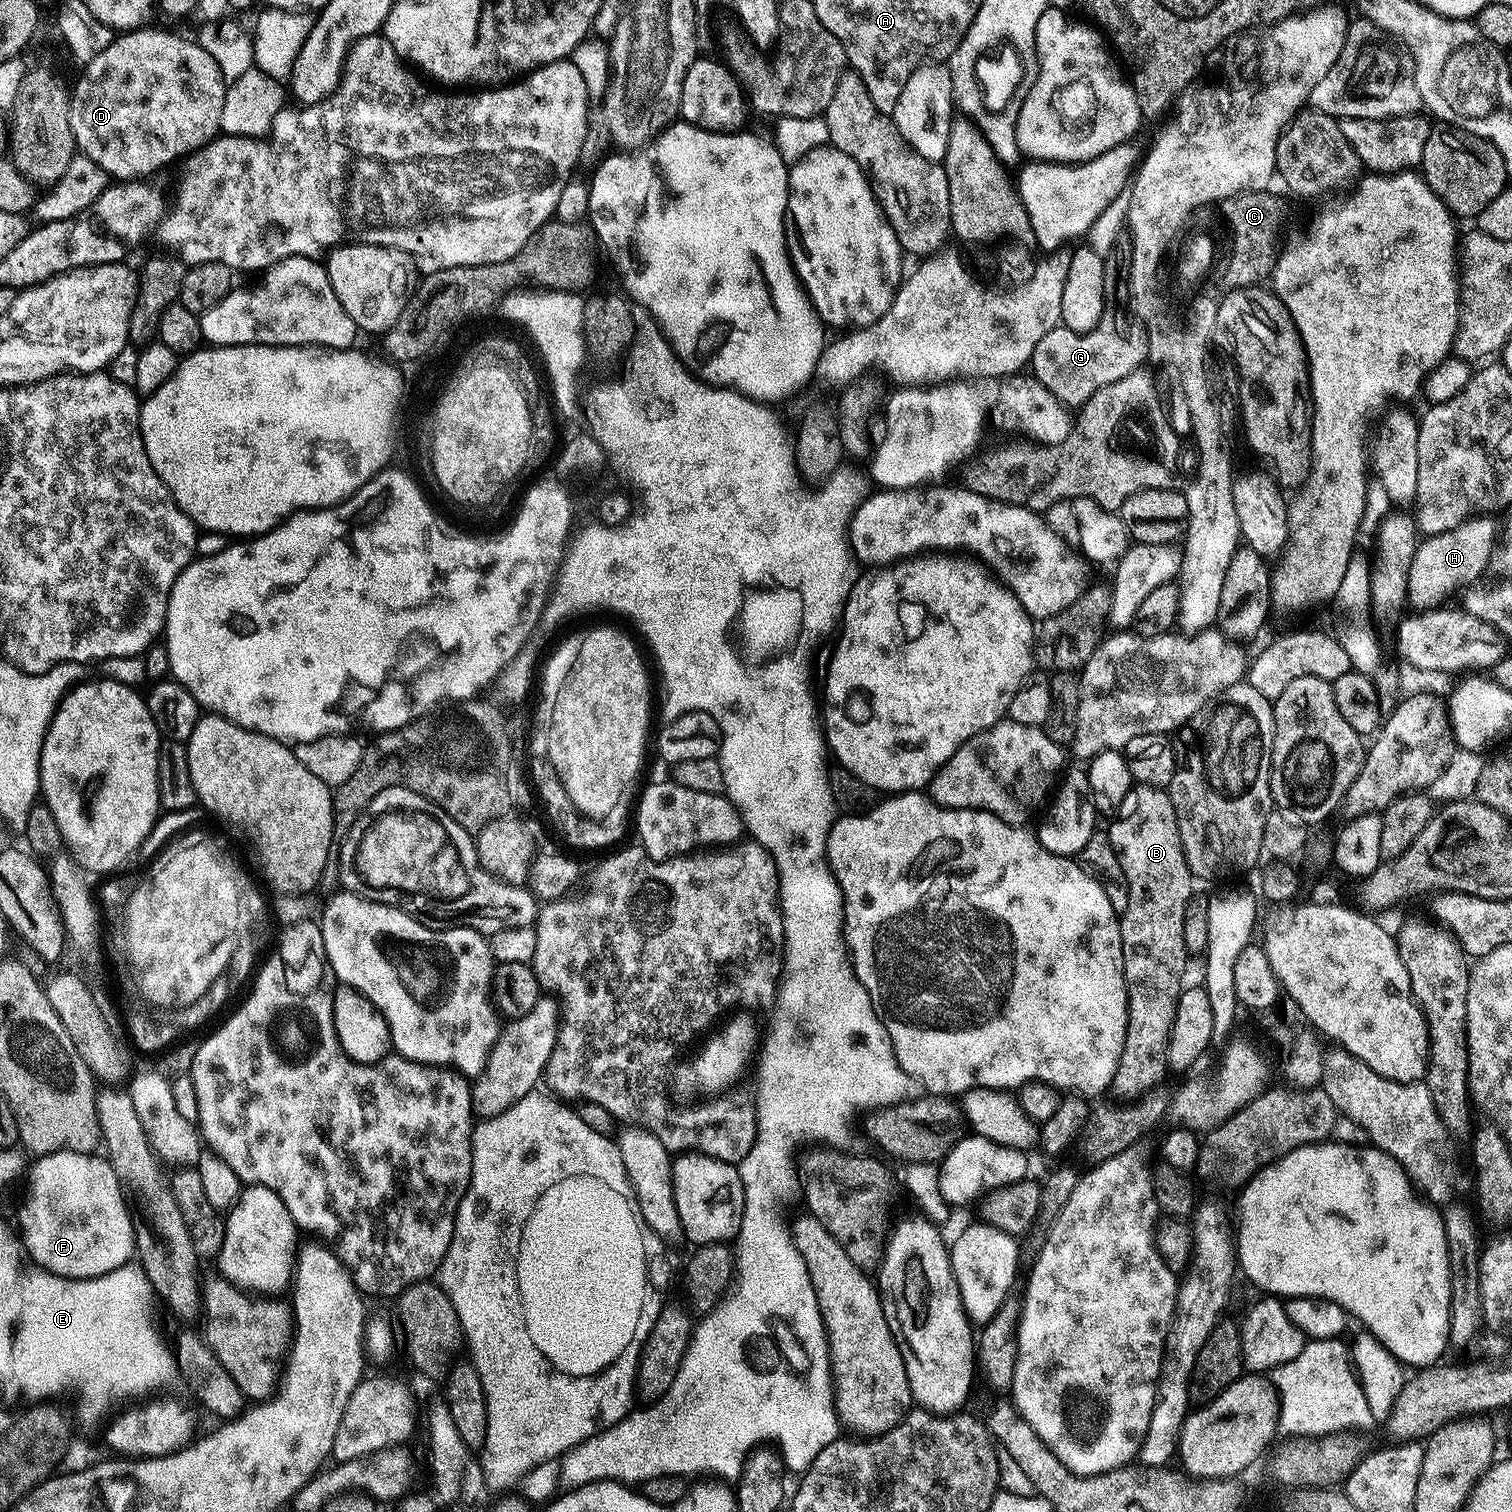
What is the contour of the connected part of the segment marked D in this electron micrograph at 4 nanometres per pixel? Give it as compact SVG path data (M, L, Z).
M145 26L135 30L128 30L113 38L110 46L106 46L106 50L102 50L102 54L98 54L98 58L94 58L81 71L84 73L81 74L80 81L76 84L76 89L73 87L70 92L68 102L70 130L76 139L77 149L83 155L94 158L94 162L98 162L98 166L102 166L102 170L106 170L109 177L115 178L120 182L136 182L141 178L148 178L144 176L158 171L159 168L166 167L167 164L174 163L176 159L179 161L181 158L191 156L199 148L211 144L222 132L220 123L222 122L222 106L226 81L219 70L218 62L195 39L192 39L193 41L187 40L184 36L175 36L172 32L163 32L160 28L152 27Z

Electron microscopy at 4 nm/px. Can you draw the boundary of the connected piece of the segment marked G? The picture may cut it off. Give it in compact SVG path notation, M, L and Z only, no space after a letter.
M1120 234L1104 257L1104 309L1094 330L1075 332L1058 326L1050 330L1050 334L1046 334L1046 338L1042 338L1038 346L1034 346L1030 361L1031 375L1042 382L1042 386L1046 386L1046 390L1050 390L1050 394L1054 394L1054 398L1058 398L1065 406L1086 403L1096 391L1099 393L1126 374L1137 371L1143 365L1140 363L1148 354L1150 356L1149 333L1134 322L1124 304L1120 305L1120 280L1122 284L1131 256L1132 240L1128 234Z

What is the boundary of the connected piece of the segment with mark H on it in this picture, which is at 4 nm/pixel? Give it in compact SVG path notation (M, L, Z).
M1488 514L1474 515L1444 533L1429 535L1417 543L1412 560L1406 567L1405 590L1407 603L1416 610L1441 607L1451 592L1462 587L1480 574L1480 567L1487 565L1492 557L1496 524Z

